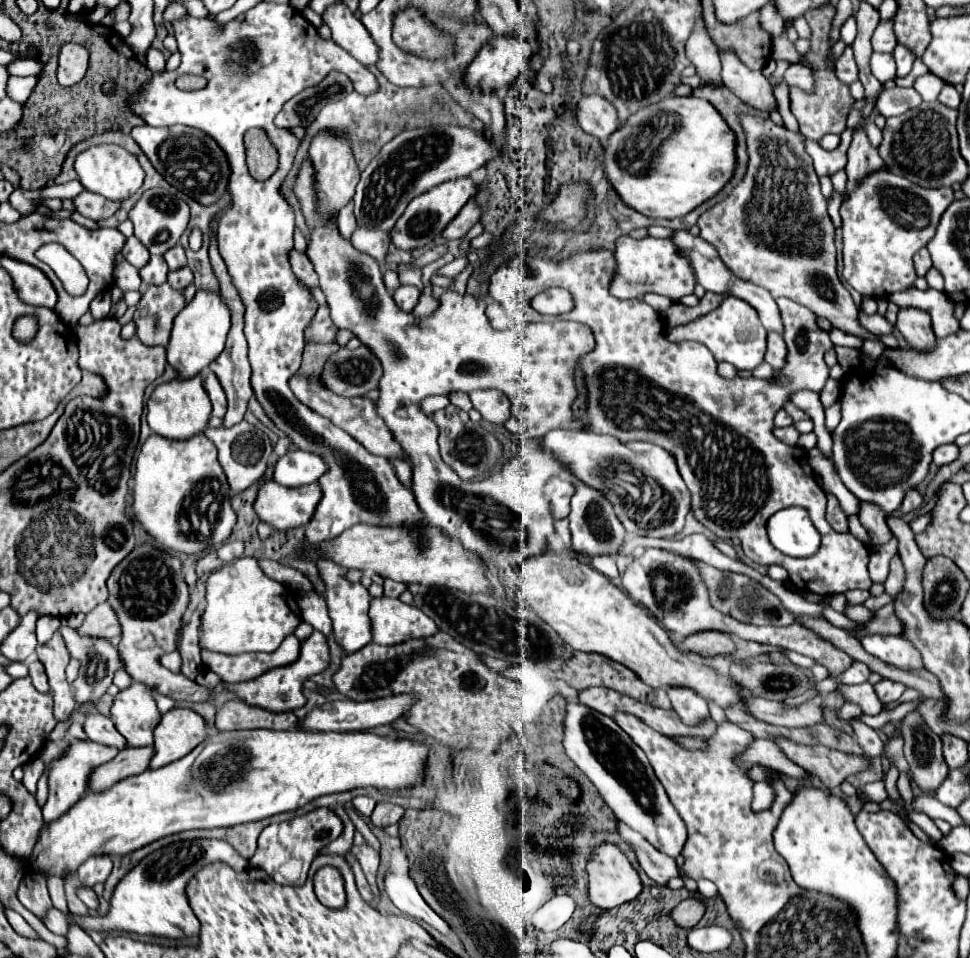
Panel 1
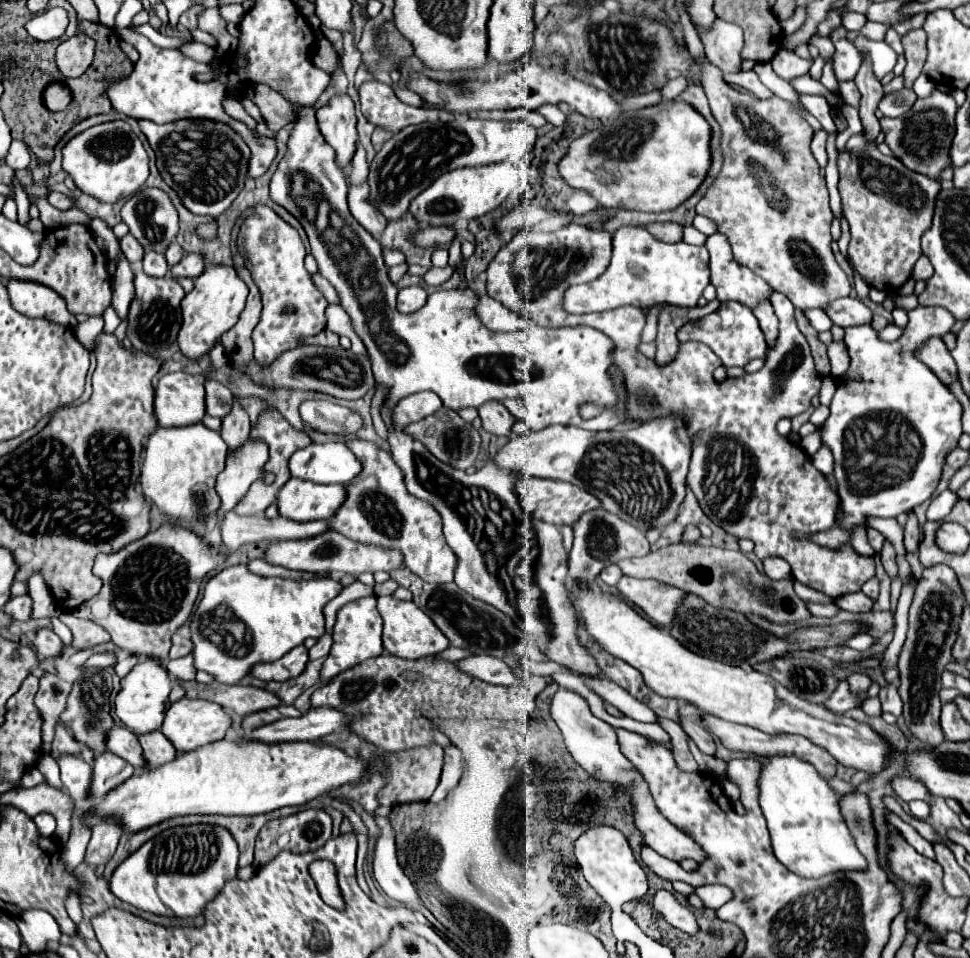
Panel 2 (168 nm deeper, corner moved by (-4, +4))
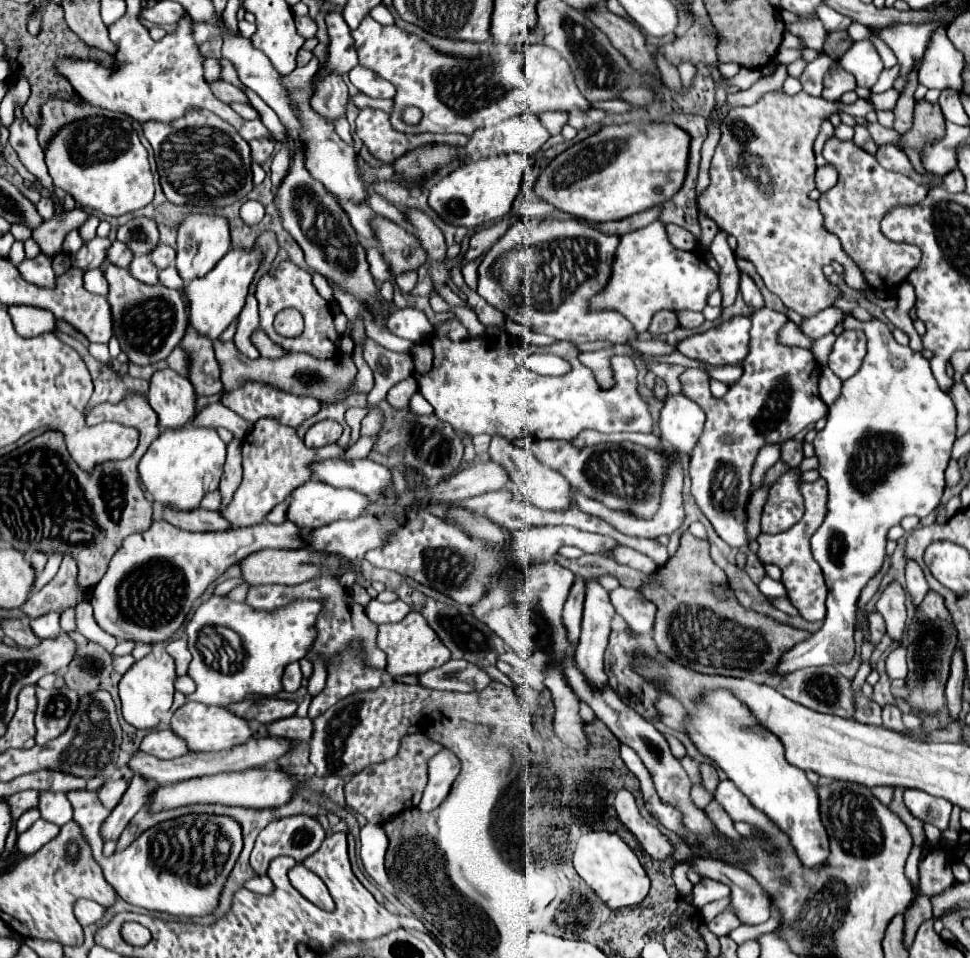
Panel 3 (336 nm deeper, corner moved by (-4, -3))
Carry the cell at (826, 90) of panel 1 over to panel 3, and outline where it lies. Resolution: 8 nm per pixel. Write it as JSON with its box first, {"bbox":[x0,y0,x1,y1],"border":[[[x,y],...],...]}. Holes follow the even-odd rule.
{"bbox":[815,165,837,193],"border":[[[827,165],[827,167],[819,167],[817,173],[815,173],[815,183],[817,183],[819,193],[829,191],[829,189],[837,183],[837,171],[835,171],[831,165]]]}

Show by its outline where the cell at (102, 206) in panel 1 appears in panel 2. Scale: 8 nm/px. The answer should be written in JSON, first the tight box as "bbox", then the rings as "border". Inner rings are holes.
{"bbox":[49,192,73,210],"border":[[[51,192],[49,194],[49,204],[59,208],[59,210],[65,210],[65,208],[73,208],[73,196],[67,196],[67,194],[61,194],[61,192]]]}

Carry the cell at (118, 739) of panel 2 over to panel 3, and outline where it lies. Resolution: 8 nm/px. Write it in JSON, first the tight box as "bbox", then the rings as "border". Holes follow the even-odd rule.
{"bbox":[129,737,293,785],"border":[[[265,737],[265,739],[251,739],[245,745],[237,745],[229,751],[219,751],[219,753],[187,753],[183,757],[171,759],[171,761],[161,761],[155,759],[151,755],[145,755],[141,751],[137,751],[131,759],[129,759],[129,767],[143,775],[145,779],[157,783],[157,785],[173,785],[173,783],[181,783],[187,779],[195,779],[195,777],[205,777],[205,775],[219,775],[219,773],[229,773],[229,771],[247,771],[259,765],[265,765],[269,761],[277,761],[281,755],[285,755],[289,751],[293,743],[283,741],[283,739],[275,739],[275,737]]]}

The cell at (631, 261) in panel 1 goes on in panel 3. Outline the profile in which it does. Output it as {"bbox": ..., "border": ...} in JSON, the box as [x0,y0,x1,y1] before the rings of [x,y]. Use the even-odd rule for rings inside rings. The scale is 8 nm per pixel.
{"bbox":[591,221,719,333],"border":[[[657,221],[621,237],[613,263],[613,275],[605,291],[591,299],[591,307],[615,309],[631,321],[637,333],[643,333],[647,331],[651,317],[661,309],[703,311],[707,297],[715,289],[719,289],[719,277],[713,275],[707,261],[699,253],[675,249],[668,239],[665,223]]]}

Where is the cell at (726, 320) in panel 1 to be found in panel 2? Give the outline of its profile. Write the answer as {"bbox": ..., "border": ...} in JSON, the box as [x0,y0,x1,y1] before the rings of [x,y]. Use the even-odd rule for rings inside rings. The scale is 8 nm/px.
{"bbox":[677,302,767,366],"border":[[[725,302],[725,304],[721,304],[721,308],[717,312],[701,318],[701,320],[687,322],[683,328],[679,328],[677,338],[679,338],[679,342],[697,340],[697,342],[707,344],[721,358],[723,366],[745,366],[753,358],[765,358],[765,354],[767,354],[765,336],[759,328],[757,318],[741,302]],[[729,312],[731,312],[731,320],[727,320],[723,316],[723,314],[729,314]]]}

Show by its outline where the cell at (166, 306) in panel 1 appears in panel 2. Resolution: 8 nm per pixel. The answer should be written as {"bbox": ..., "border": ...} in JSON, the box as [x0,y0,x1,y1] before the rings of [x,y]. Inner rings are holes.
{"bbox":[127,268,185,354],"border":[[[139,268],[135,270],[135,288],[137,288],[137,296],[129,308],[127,338],[131,340],[135,350],[149,352],[149,354],[169,348],[177,340],[177,332],[181,328],[181,306],[179,304],[185,296],[185,290],[173,278],[153,278],[153,276],[147,276]]]}

